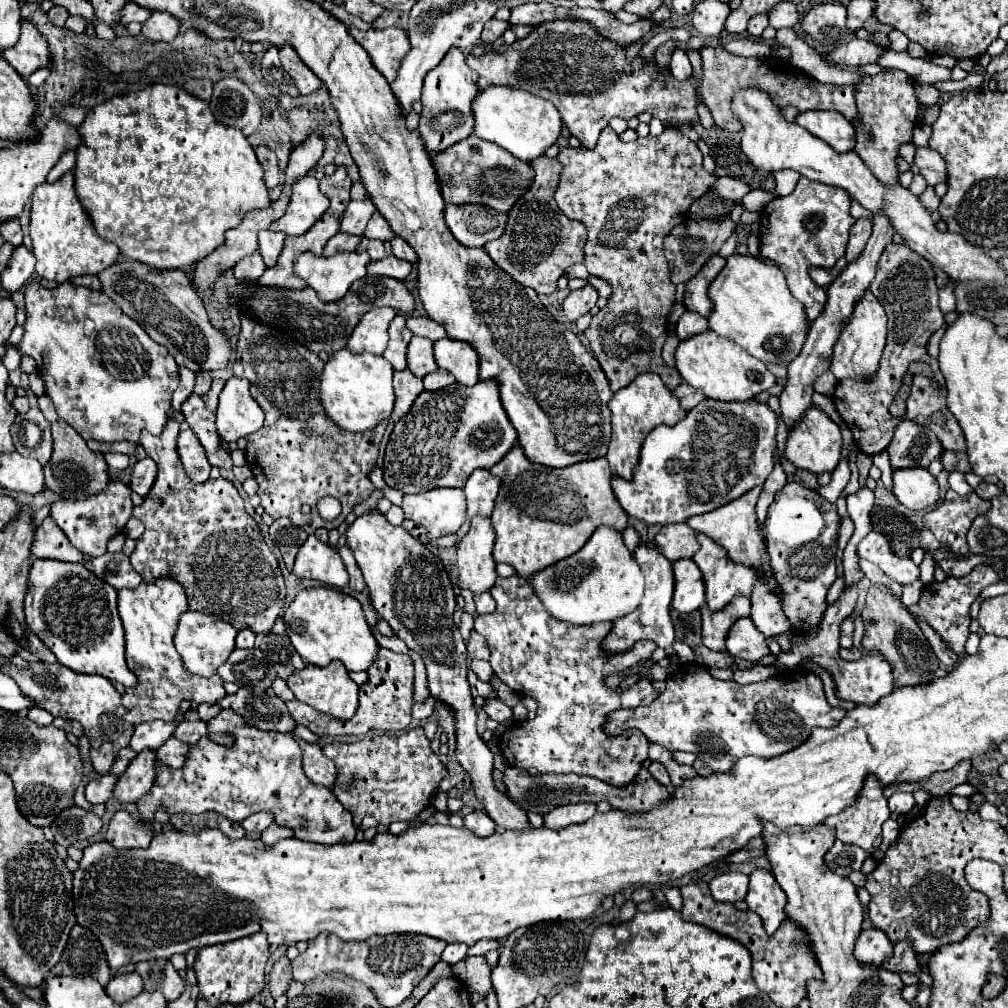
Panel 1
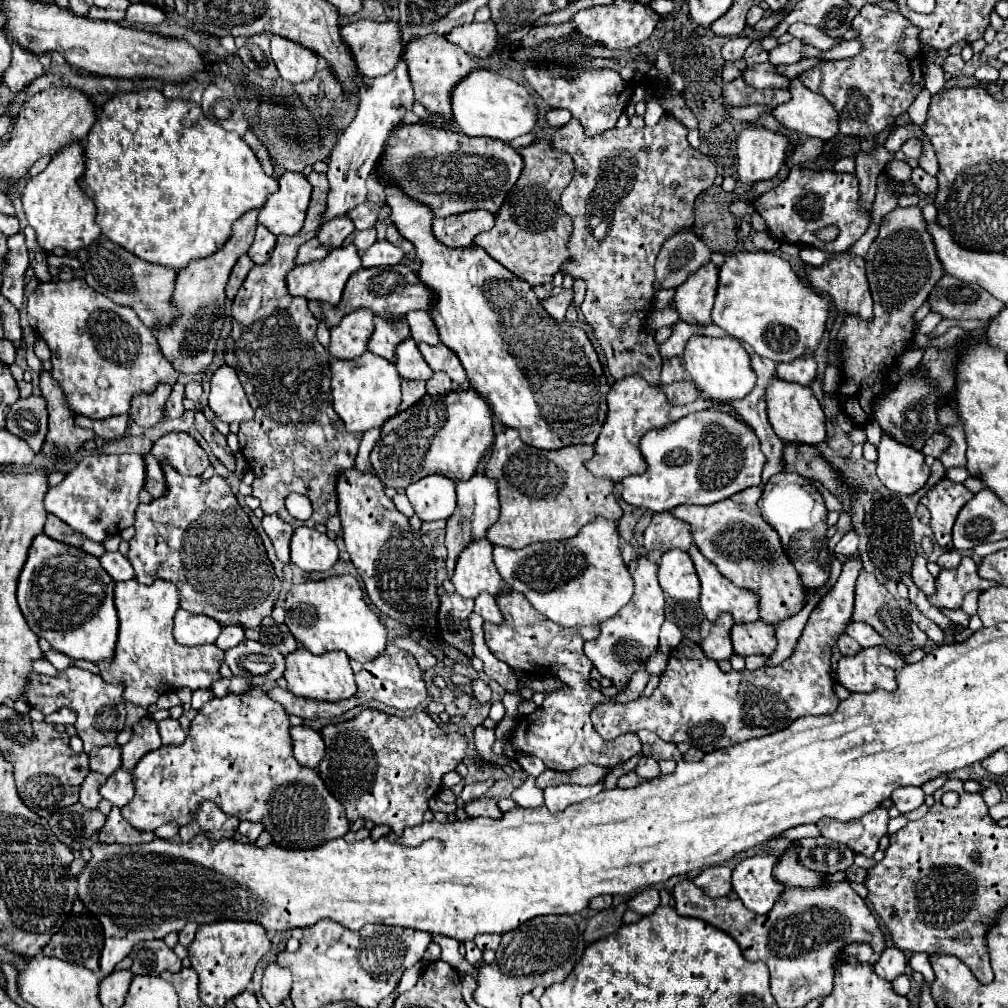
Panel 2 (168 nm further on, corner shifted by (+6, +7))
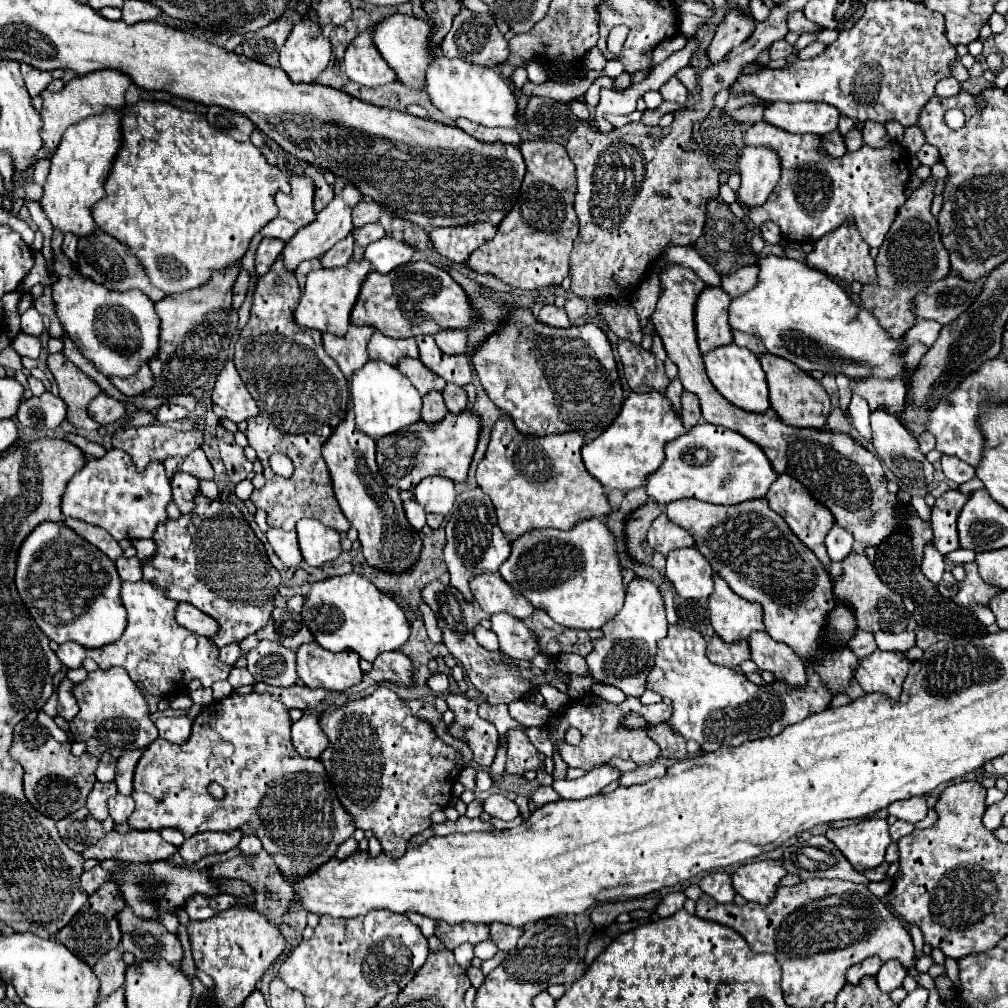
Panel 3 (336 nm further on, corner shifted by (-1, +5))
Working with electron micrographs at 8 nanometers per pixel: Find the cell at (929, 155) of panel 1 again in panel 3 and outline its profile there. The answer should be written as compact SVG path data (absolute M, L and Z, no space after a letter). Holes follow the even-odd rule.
M905 128L905 136L901 140L901 146L911 154L915 156L919 152L919 148L925 144L925 134L921 128Z

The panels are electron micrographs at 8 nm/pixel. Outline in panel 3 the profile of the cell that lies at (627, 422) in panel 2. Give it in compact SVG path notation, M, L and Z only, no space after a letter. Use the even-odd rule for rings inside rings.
M631 392L625 398L621 412L613 420L613 424L599 438L585 444L581 454L585 468L605 488L631 490L643 486L647 476L663 464L665 460L663 446L681 434L685 434L685 426L679 414L675 414L675 408L667 396L659 392L647 392L647 394Z

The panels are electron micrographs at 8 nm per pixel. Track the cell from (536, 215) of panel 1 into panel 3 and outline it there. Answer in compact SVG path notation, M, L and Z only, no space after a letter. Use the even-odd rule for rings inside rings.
M523 142L519 150L527 164L521 194L513 210L499 224L495 238L481 244L469 256L467 264L475 272L493 274L515 288L537 290L561 284L569 274L567 260L573 248L573 238L579 232L573 210L577 192L575 164L567 156L565 146L557 142Z

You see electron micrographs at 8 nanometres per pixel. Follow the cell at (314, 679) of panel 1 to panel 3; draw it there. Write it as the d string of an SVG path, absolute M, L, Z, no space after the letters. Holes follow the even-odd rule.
M309 642L297 650L297 674L307 688L325 688L345 692L351 686L357 686L363 678L359 668L357 652L331 654L319 644Z

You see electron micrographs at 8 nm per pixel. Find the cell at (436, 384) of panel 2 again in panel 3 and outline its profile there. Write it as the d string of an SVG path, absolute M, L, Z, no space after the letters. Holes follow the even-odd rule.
M447 384L445 390L443 390L443 398L445 398L445 404L447 404L449 412L461 412L467 406L467 394L461 386Z

